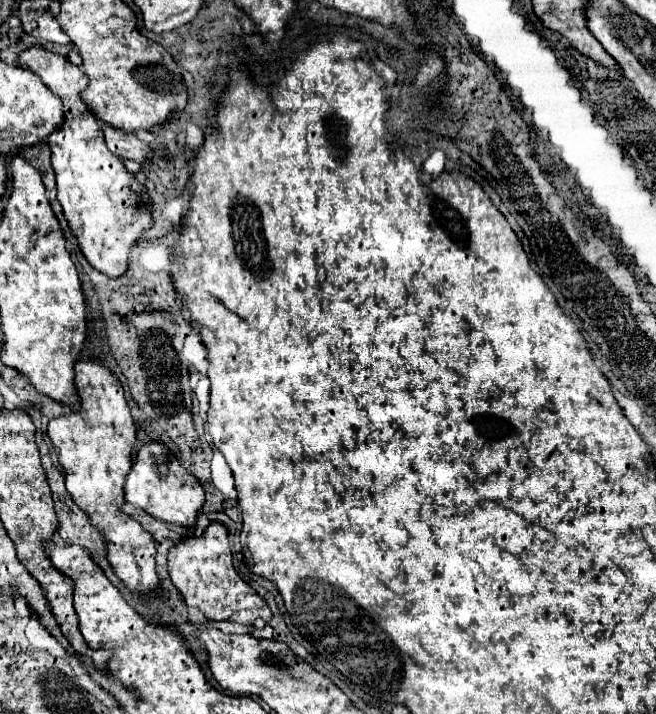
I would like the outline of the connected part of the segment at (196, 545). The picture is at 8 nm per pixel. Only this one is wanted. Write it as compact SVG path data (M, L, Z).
M211 522L203 536L191 536L169 550L169 578L183 594L187 606L197 606L211 622L237 622L253 626L257 618L271 620L267 602L239 578L231 562L231 548L227 540L227 528L221 522Z

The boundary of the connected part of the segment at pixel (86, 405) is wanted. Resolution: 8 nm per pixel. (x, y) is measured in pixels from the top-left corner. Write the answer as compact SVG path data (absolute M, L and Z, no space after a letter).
M77 362L75 386L79 390L81 410L53 418L47 428L47 434L59 452L59 462L65 468L67 492L89 516L91 524L103 534L107 560L113 572L141 602L151 602L161 590L161 580L155 570L155 538L137 520L123 512L123 486L131 472L131 450L137 442L135 420L129 412L123 386L99 362Z

